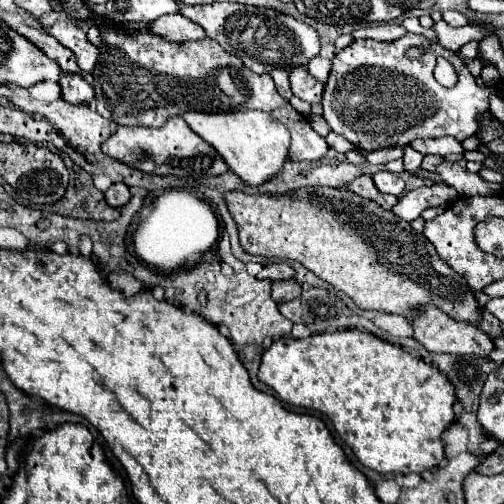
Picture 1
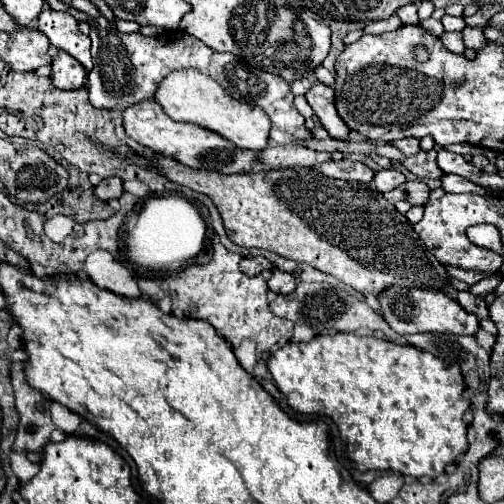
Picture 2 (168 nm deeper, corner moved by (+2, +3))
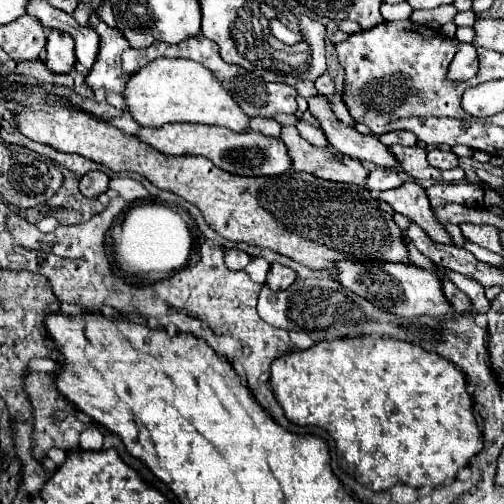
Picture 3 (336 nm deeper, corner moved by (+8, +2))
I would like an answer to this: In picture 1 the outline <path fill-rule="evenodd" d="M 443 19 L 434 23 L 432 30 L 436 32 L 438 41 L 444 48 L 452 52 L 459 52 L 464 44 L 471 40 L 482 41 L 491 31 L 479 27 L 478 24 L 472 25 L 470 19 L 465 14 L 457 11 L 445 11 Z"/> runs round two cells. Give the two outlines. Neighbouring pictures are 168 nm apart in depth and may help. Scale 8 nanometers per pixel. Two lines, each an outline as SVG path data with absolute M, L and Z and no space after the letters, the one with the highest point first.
M445 11L443 12L442 17L446 24L452 27L461 27L471 24L470 19L468 19L465 14L461 14L461 12L457 11Z
M443 19L434 23L432 30L436 32L440 44L455 53L459 52L467 42L471 42L471 40L482 41L484 36L491 33L488 29L479 27L478 24L467 24L467 26L461 27L448 26Z

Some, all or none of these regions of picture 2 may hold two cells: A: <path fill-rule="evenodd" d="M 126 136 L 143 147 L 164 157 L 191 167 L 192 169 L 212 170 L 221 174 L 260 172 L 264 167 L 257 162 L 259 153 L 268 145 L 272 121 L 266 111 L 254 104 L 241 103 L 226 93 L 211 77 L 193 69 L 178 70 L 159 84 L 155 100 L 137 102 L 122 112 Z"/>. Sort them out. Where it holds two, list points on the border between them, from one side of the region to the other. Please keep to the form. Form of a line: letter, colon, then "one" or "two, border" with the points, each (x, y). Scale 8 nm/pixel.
A: two, border (154, 100), (165, 114), (174, 120), (203, 126), (238, 147), (254, 150), (258, 154)

